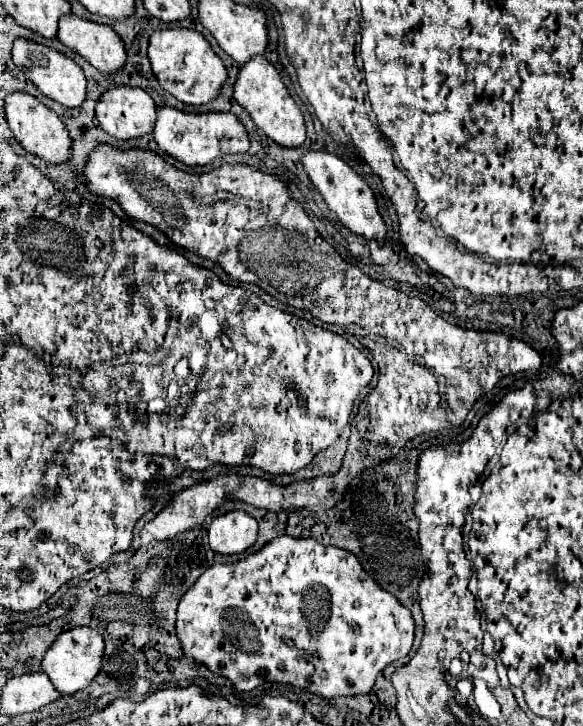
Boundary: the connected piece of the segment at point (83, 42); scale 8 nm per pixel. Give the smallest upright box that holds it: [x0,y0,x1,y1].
[58,15,126,77]

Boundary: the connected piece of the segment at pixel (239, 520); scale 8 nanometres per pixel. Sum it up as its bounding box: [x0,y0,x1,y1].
[208,511,258,555]

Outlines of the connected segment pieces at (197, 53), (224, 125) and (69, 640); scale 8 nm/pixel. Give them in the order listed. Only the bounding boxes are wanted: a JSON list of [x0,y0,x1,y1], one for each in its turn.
[[148,29,228,105],[152,107,250,165],[42,627,104,693]]

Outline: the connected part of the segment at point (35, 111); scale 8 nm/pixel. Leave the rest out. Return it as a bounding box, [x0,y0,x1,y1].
[6,93,72,165]

